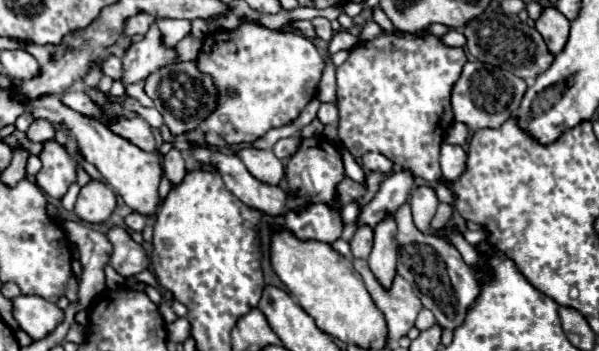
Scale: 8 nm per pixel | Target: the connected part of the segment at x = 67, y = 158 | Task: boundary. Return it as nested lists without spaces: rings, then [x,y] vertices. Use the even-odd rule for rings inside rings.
[[[55,139],[43,141],[43,151],[39,153],[43,163],[41,171],[35,175],[37,185],[53,199],[61,199],[67,187],[77,179],[77,157],[59,145]]]

